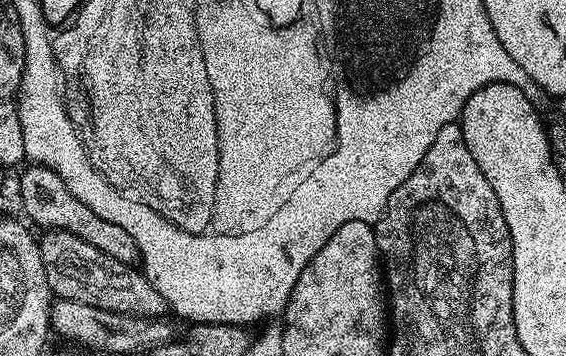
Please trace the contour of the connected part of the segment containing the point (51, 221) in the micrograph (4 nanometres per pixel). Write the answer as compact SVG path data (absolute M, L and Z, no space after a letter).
M27 165L23 169L19 175L19 199L23 202L24 213L28 215L26 218L36 228L39 226L43 227L42 229L73 233L81 237L81 241L93 245L93 249L101 249L101 253L122 263L134 264L138 260L139 250L133 237L129 237L129 233L125 233L121 225L113 225L113 221L97 217L97 213L93 213L93 209L89 209L85 201L77 201L77 197L73 197L73 193L65 189L65 181L61 181L61 177L53 173L53 169L38 165Z

